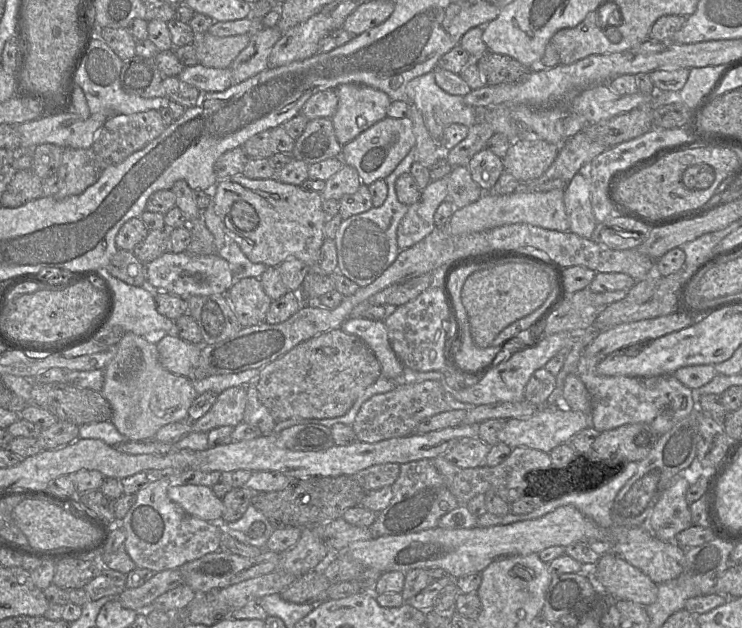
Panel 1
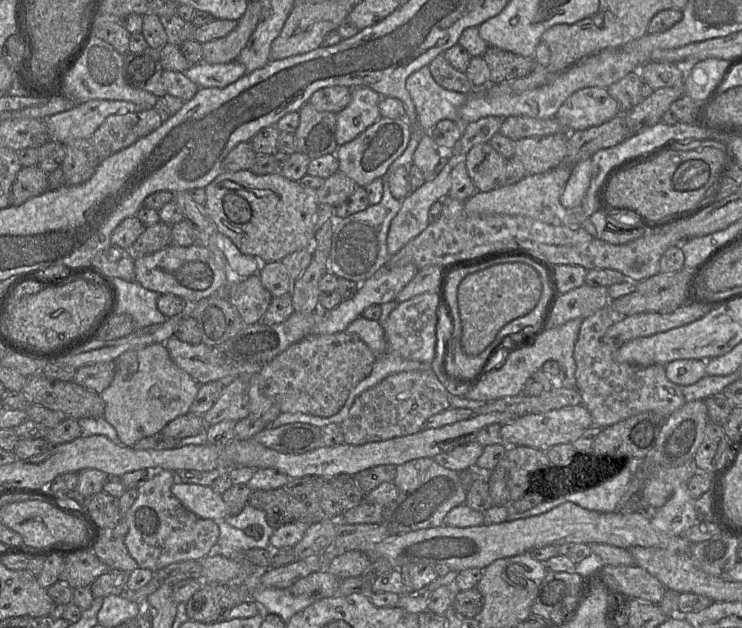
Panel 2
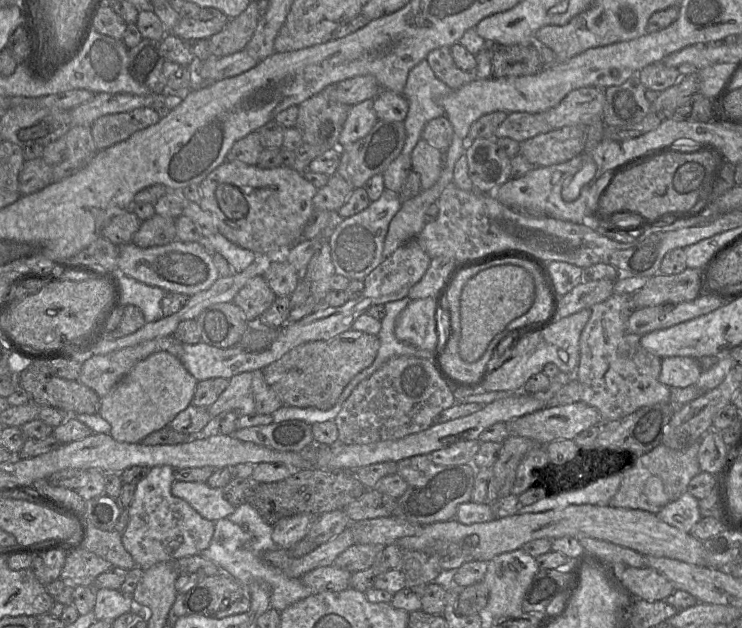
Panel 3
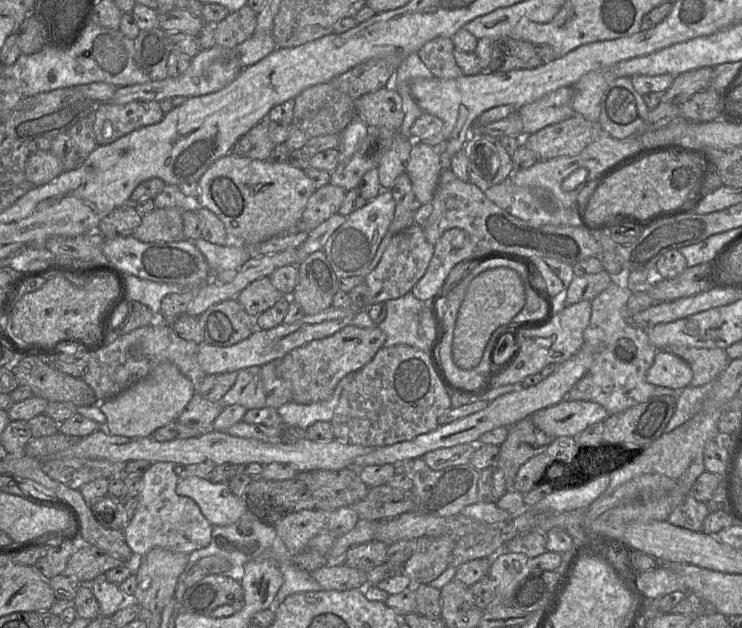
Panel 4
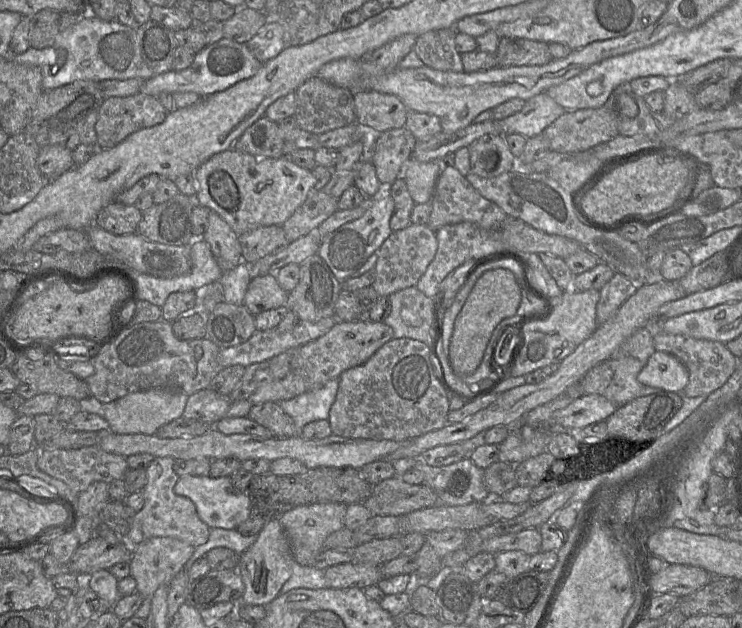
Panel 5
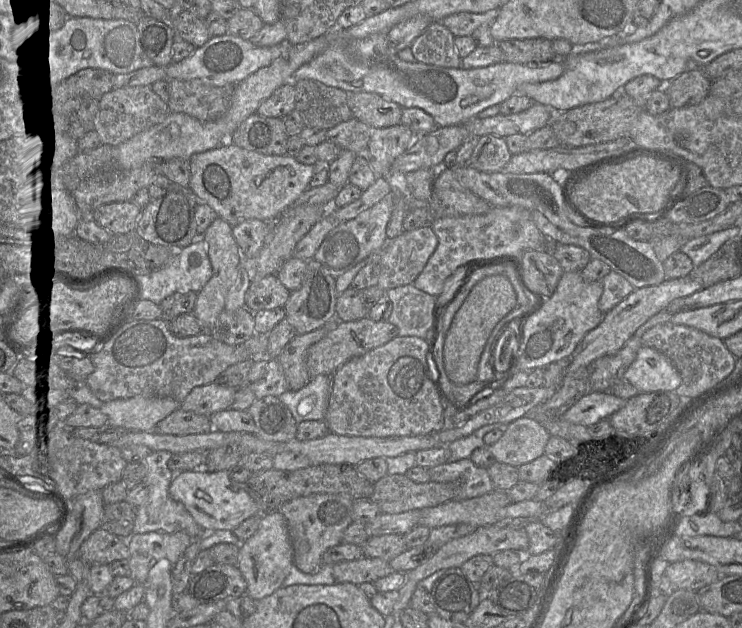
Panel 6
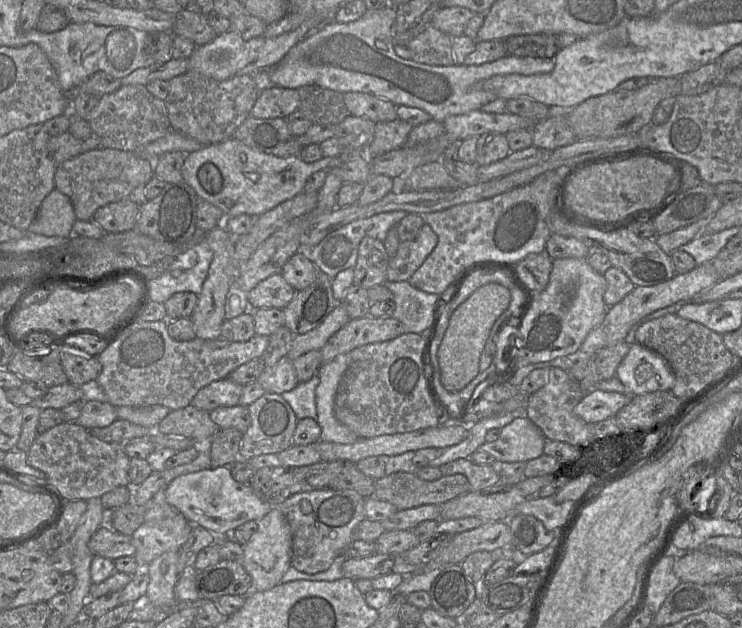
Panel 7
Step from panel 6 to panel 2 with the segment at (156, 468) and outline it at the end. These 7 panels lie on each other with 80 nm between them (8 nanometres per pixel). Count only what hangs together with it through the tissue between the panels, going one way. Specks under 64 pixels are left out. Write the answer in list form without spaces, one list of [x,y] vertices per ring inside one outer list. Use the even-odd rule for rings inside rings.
[[[170,470],[152,471],[151,476],[137,488],[137,498],[125,513],[128,532],[124,544],[139,568],[152,572],[176,562],[201,561],[213,553],[219,538],[218,522],[201,519],[187,510],[171,493],[176,475]]]

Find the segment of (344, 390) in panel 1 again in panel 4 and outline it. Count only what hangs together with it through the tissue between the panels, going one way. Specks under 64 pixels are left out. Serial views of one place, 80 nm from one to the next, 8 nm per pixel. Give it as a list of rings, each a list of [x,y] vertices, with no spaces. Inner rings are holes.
[[[347,325],[335,334],[293,349],[277,362],[277,376],[291,385],[292,401],[311,404],[328,400],[340,380],[368,364],[384,347],[386,334],[378,326],[361,328]]]

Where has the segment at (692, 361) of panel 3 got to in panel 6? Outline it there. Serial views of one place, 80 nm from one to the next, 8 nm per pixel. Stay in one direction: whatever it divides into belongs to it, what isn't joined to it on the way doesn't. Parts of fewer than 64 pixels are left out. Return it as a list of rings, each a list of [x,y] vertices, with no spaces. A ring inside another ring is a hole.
[[[647,346],[638,350],[623,379],[640,393],[671,392],[681,384],[681,376],[673,363],[664,354]]]

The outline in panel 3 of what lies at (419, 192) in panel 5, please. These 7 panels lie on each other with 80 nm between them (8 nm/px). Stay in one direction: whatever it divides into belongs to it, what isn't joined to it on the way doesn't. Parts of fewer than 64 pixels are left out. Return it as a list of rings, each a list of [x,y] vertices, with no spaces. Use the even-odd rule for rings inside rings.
[[[420,139],[411,153],[411,169],[420,176],[421,190],[431,188],[443,170],[442,151]]]

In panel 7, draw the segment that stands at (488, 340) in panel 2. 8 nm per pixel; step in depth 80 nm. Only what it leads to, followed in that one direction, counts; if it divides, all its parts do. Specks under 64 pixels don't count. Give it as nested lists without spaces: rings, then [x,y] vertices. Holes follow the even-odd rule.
[[[488,283],[472,293],[454,311],[438,349],[441,383],[447,391],[461,391],[480,373],[480,357],[492,326],[510,302],[508,288],[497,283]]]

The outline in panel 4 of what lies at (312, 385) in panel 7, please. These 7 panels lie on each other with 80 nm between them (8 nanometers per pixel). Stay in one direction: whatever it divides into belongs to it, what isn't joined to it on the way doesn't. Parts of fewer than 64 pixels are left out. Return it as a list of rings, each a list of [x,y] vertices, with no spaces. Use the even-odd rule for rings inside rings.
[[[351,373],[343,377],[336,386],[332,396],[325,401],[311,404],[299,404],[294,401],[283,404],[277,410],[283,422],[306,430],[317,421],[331,422],[344,388],[351,380]]]

